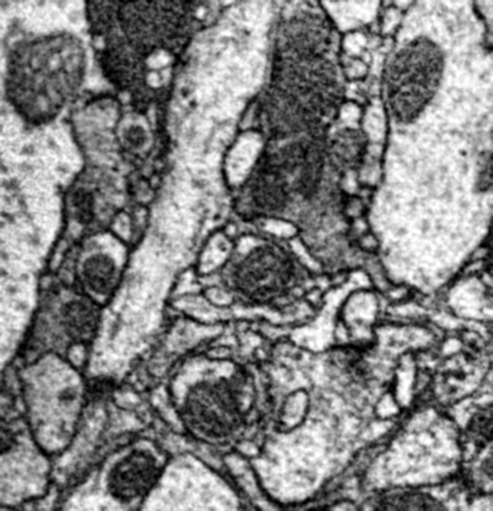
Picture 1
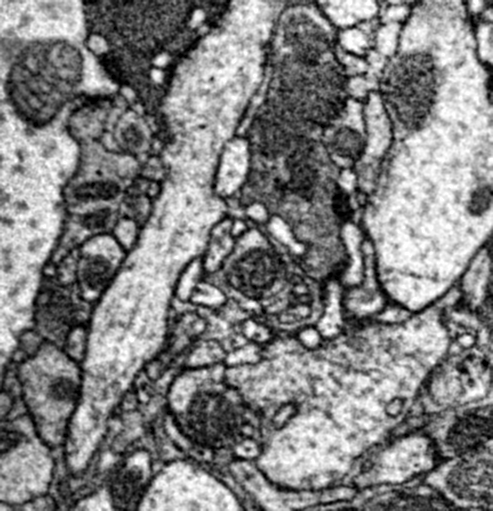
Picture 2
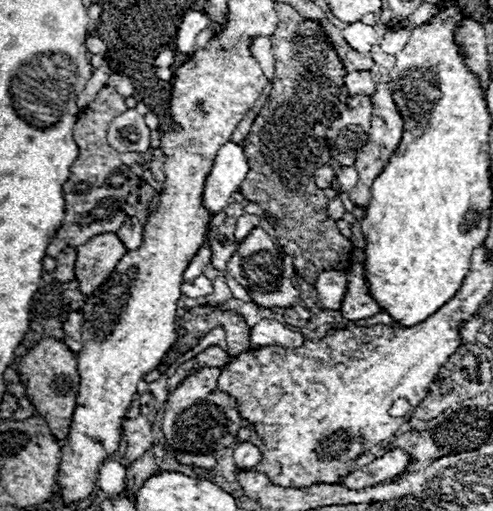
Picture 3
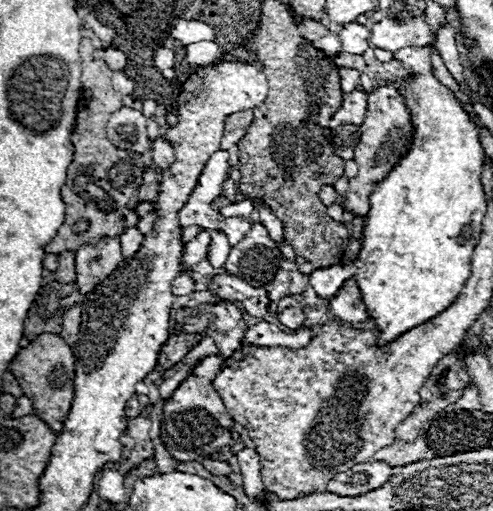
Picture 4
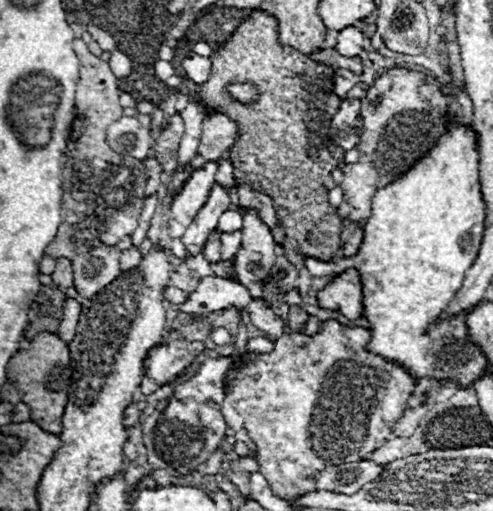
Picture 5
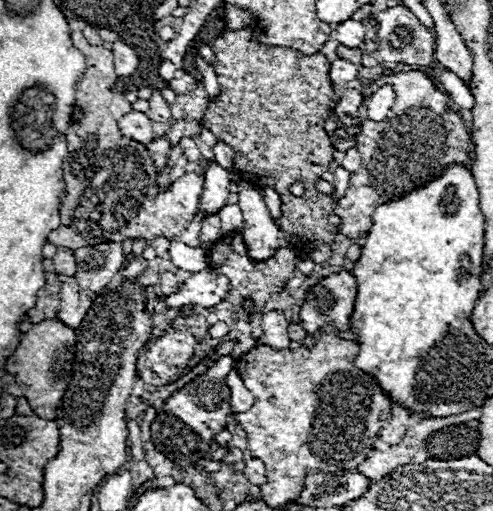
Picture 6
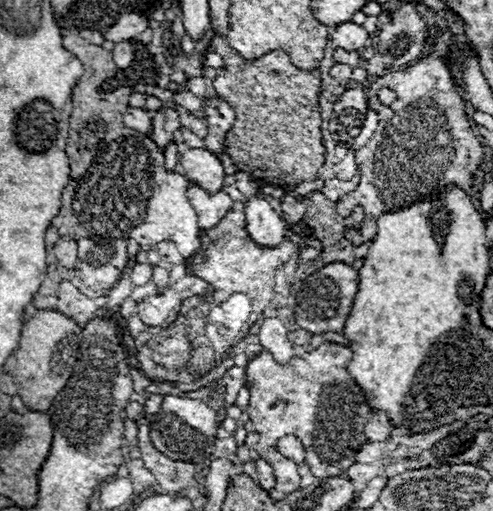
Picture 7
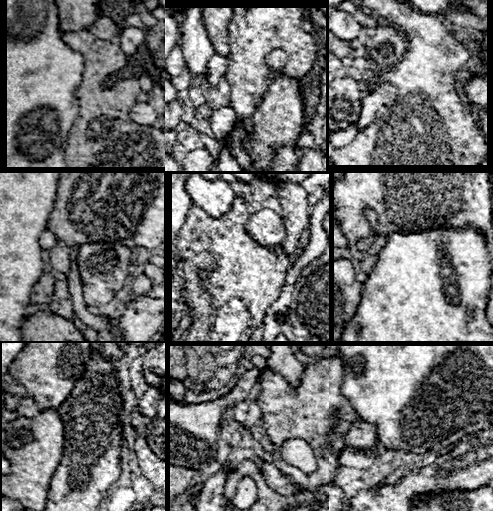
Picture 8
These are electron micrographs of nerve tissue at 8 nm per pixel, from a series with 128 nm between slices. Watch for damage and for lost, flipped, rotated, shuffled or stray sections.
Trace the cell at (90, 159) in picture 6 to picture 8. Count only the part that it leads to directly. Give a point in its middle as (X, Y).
(133, 200)

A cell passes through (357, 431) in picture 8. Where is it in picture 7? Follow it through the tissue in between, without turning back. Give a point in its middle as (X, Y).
(380, 430)

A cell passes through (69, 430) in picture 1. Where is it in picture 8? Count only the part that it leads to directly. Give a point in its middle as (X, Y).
(56, 350)

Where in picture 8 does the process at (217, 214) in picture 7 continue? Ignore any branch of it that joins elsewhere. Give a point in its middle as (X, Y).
(216, 198)

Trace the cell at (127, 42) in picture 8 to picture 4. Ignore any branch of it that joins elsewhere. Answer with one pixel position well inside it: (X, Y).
(114, 59)

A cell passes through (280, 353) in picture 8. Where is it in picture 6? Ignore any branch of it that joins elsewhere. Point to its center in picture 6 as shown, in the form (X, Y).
(275, 326)

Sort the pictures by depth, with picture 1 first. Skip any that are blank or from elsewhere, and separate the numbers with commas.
1, 2, 3, 4, 5, 6, 7, 8

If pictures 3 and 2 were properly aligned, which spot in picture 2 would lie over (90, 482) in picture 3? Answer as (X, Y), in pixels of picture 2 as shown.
(86, 479)

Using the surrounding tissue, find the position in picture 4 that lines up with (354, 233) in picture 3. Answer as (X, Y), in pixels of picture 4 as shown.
(354, 230)

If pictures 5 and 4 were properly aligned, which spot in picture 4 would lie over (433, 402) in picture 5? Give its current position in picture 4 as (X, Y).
(431, 409)

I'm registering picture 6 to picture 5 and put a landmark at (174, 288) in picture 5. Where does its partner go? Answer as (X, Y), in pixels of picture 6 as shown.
(176, 281)

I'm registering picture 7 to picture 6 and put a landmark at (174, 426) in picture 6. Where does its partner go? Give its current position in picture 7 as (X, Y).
(177, 424)

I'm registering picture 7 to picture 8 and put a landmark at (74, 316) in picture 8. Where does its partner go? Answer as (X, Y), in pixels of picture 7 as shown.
(75, 312)

